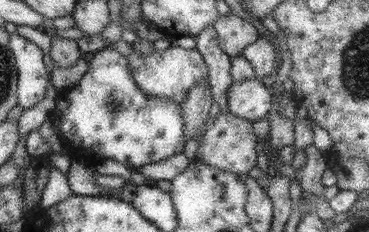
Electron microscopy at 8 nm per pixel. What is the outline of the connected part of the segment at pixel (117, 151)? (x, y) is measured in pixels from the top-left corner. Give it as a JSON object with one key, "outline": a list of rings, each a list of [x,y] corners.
{"outline":[[[111,46],[98,51],[88,65],[88,71],[76,86],[66,94],[62,91],[57,92],[56,107],[50,112],[54,126],[61,131],[63,140],[70,142],[70,148],[82,148],[82,160],[92,164],[92,156],[100,162],[106,162],[106,159],[110,158],[137,170],[183,152],[185,146],[182,145],[184,122],[181,104],[175,104],[164,98],[146,96],[135,84],[127,58]]]}

